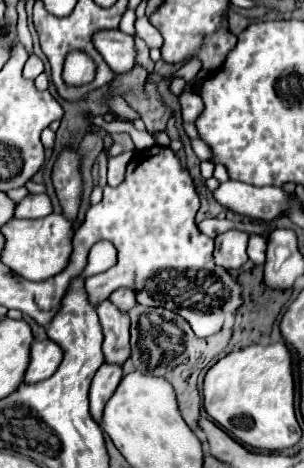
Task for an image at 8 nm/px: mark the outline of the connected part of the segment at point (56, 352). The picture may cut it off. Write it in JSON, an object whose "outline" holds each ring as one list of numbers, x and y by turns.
{"outline":[[54,340,34,342,30,350,30,366,26,370,24,382,34,384,50,378,58,370,60,362,62,362,62,348]]}

